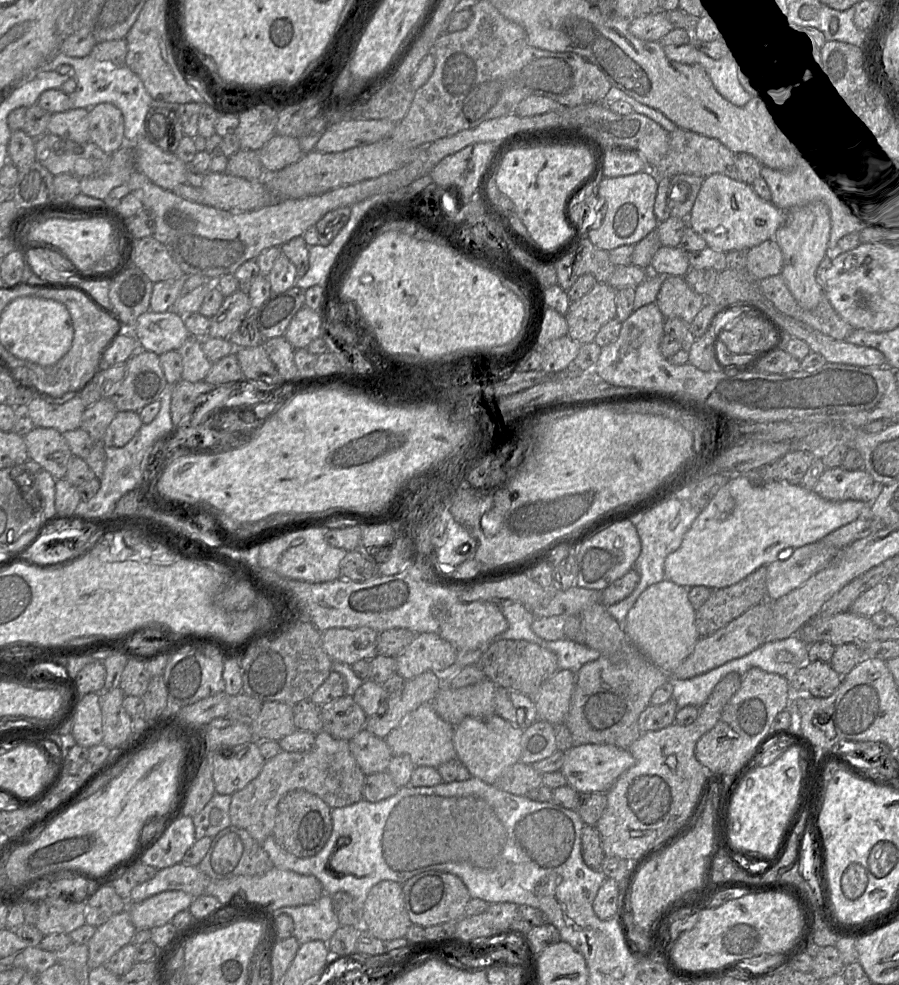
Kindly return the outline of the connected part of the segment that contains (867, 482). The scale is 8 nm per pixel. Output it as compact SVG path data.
M842 466L826 469L813 491L829 501L855 500L873 503L881 486L865 470L848 471Z

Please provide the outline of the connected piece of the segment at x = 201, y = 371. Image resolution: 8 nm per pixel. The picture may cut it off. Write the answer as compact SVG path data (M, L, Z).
M189 336L178 349L183 361L182 380L192 383L205 379L212 363L204 354L201 347L201 339Z

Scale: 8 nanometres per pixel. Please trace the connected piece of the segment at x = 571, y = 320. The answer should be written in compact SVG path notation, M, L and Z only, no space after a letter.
M597 283L591 291L576 301L570 301L565 315L567 335L580 344L593 342L600 328L608 321L616 318L616 293L617 290L607 283Z

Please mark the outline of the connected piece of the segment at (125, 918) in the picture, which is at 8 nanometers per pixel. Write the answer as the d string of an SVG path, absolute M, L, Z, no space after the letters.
M128 908L97 927L87 943L89 969L104 965L122 947L131 943L136 931Z

